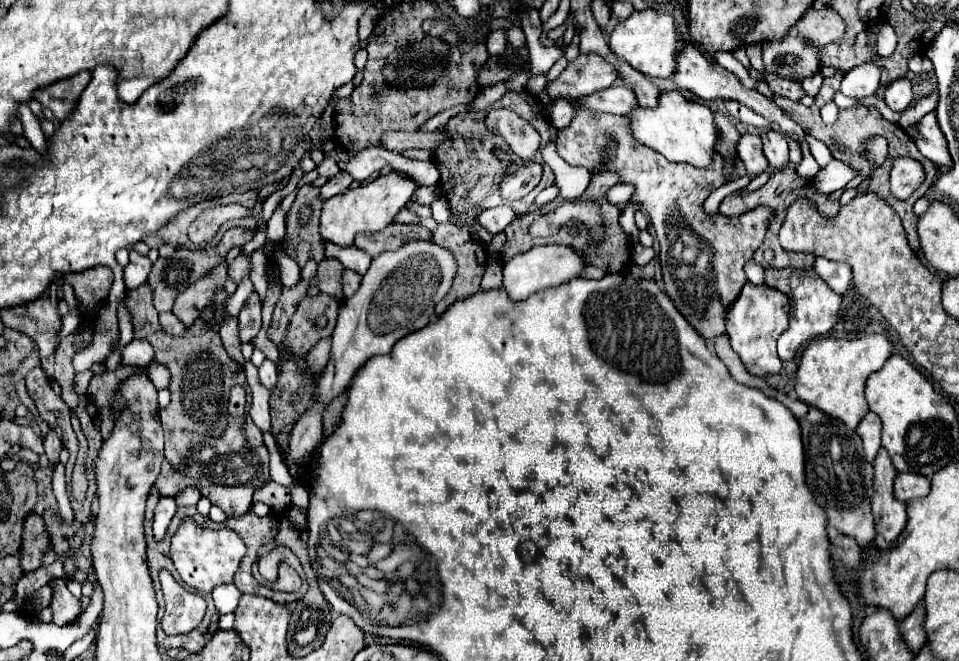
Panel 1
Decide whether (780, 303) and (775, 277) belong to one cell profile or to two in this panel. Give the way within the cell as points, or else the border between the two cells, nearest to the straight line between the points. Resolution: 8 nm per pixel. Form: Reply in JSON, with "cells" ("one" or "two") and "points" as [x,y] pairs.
{"cells":"two","points":[[765,283],[770,288],[786,294],[791,302],[789,328],[782,332],[777,341],[777,353],[783,361]]}

